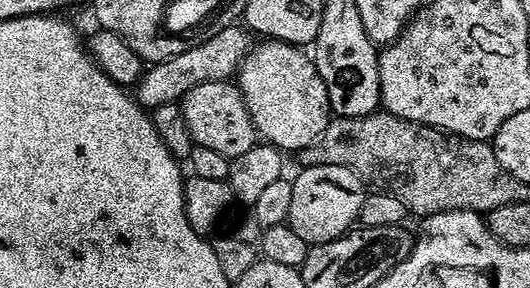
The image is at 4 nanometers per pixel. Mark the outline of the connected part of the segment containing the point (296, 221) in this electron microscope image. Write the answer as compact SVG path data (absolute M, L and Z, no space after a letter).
M310 165L301 167L292 180L294 195L290 197L290 214L287 223L306 243L325 244L344 235L357 223L366 185L346 166Z

